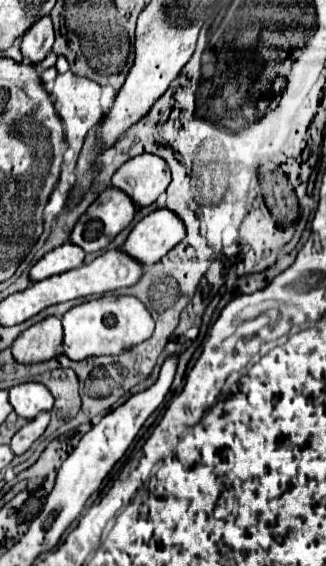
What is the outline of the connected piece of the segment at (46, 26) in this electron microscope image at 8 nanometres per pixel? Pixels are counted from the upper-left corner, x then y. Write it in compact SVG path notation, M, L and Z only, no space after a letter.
M45 16L27 30L27 34L21 38L21 54L23 60L29 64L39 64L45 60L45 56L51 52L53 46L53 24L51 18Z

